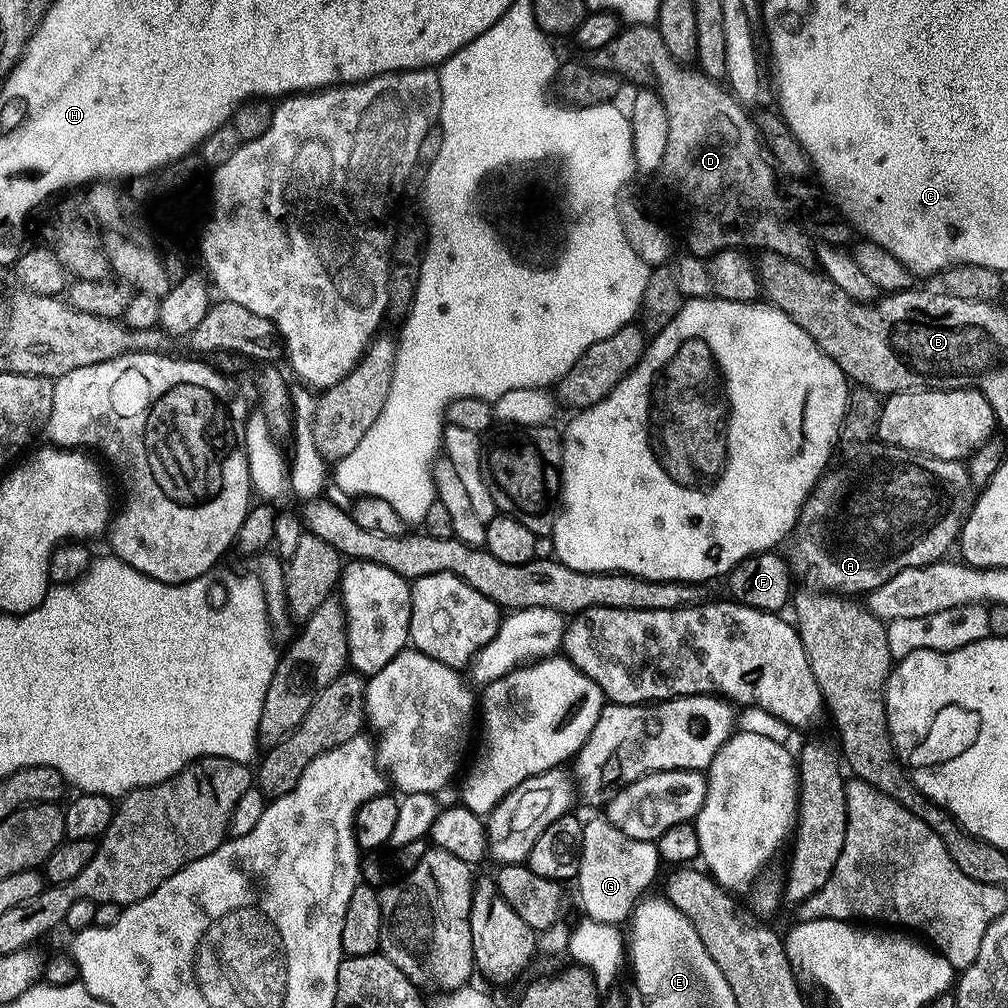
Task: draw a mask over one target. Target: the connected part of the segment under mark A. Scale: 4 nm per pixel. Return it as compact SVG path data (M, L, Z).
M869 442L848 460L848 473L833 467L825 471L800 507L800 517L790 533L792 549L786 552L790 572L805 589L833 594L867 594L894 574L914 566L934 564L953 551L960 528L974 499L972 480L959 460L908 452L893 444Z

